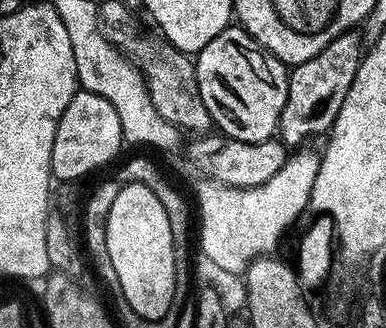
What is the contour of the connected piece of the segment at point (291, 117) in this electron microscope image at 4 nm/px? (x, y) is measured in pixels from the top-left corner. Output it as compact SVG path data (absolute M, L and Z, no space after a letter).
M356 31L345 32L335 38L335 42L323 46L323 50L315 54L315 58L307 58L307 62L296 65L290 71L287 102L277 123L282 144L301 146L308 136L317 136L320 132L321 135L328 133L343 106L343 98L347 98L347 90L351 90L351 82L355 82L362 55L362 37Z

